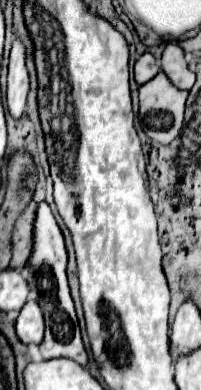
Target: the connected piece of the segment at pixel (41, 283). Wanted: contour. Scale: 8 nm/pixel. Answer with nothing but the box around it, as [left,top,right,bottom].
[22,205,88,367]

